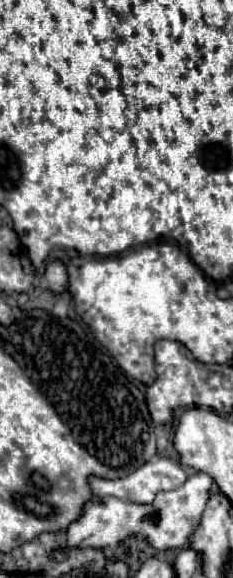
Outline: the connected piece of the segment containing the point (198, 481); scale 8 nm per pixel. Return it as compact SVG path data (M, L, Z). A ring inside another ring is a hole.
M198 472L192 478L188 478L180 488L170 492L160 492L152 504L134 504L120 498L106 498L100 504L88 502L84 506L84 514L68 528L66 548L52 550L52 560L64 562L64 558L68 558L70 550L74 548L114 548L126 538L136 534L146 536L146 540L158 550L172 550L172 548L180 550L188 544L192 530L196 530L196 526L200 524L206 502L212 496L210 494L212 484L214 480L208 474Z

